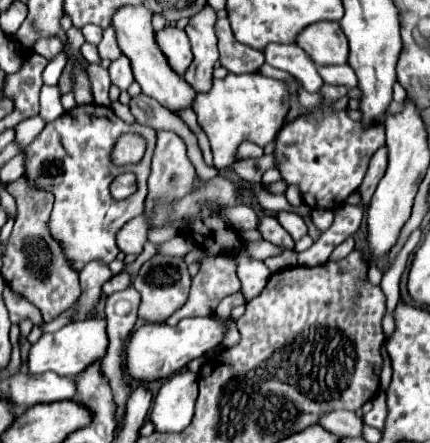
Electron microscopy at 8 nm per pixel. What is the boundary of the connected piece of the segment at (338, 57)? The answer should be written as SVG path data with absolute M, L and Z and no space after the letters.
M338 22L310 24L310 28L298 36L298 46L306 50L306 54L310 54L318 66L348 64L350 46Z

